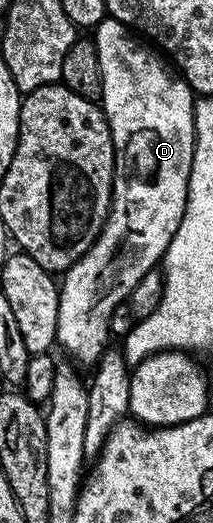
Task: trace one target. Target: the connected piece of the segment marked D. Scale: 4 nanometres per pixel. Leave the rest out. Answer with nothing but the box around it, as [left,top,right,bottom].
[55,18,197,366]

